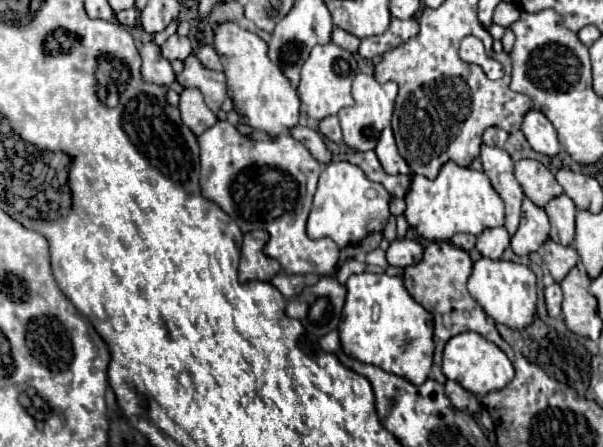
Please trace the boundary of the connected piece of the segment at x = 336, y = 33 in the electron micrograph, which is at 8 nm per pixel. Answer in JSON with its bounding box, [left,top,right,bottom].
[332,27,360,53]

